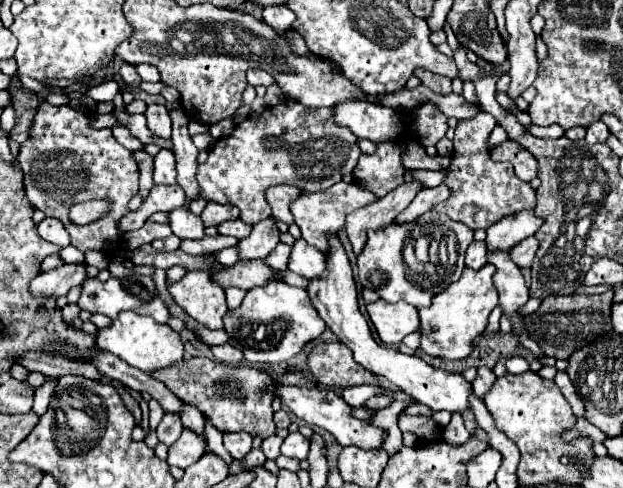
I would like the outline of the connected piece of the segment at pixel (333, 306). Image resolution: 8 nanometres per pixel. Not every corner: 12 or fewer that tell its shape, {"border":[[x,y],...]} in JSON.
{"border":[[329,234],[307,292],[355,362],[433,412],[463,414],[461,374],[373,340],[353,272]]}

